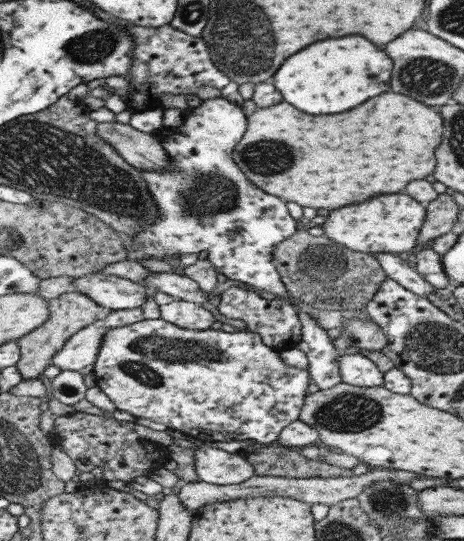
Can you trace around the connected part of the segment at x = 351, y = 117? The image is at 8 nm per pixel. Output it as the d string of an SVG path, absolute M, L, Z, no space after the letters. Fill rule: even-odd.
M381 93L375 99L367 99L367 103L361 103L359 107L355 107L351 111L345 111L345 113L339 113L339 115L321 115L321 117L319 115L305 115L305 113L297 111L295 107L291 107L289 103L283 101L283 103L279 103L279 107L267 107L267 109L257 107L247 117L247 120L249 120L249 123L246 135L238 143L238 146L235 147L234 158L239 167L242 167L243 172L251 178L253 183L263 188L263 191L268 192L270 195L277 196L278 199L285 199L287 202L296 203L301 207L310 207L315 210L335 209L335 207L349 205L349 203L361 203L361 201L369 199L371 195L379 195L379 193L397 193L409 181L413 181L413 179L425 179L435 169L433 151L441 143L441 129L443 129L441 117L433 109L429 109L427 105L421 105L415 99L409 99L409 97L403 97L403 95L397 95L397 93Z

